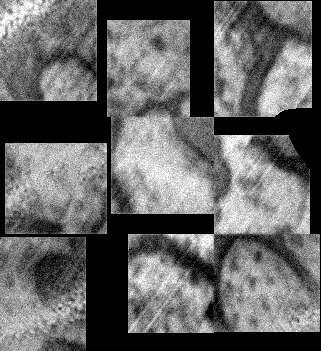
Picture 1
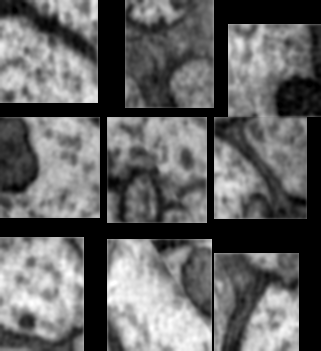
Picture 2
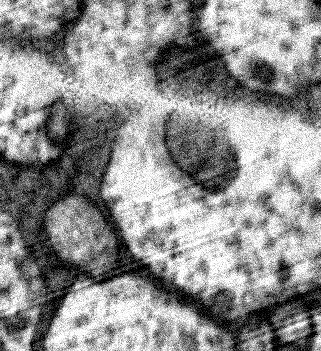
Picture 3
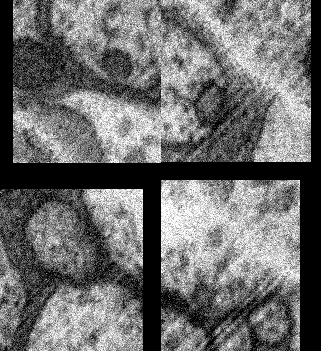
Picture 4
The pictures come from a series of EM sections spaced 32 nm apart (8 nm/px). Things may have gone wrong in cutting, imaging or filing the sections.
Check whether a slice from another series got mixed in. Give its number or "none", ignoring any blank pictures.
none

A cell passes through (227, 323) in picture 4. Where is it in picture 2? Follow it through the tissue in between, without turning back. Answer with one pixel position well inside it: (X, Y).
(141, 203)

